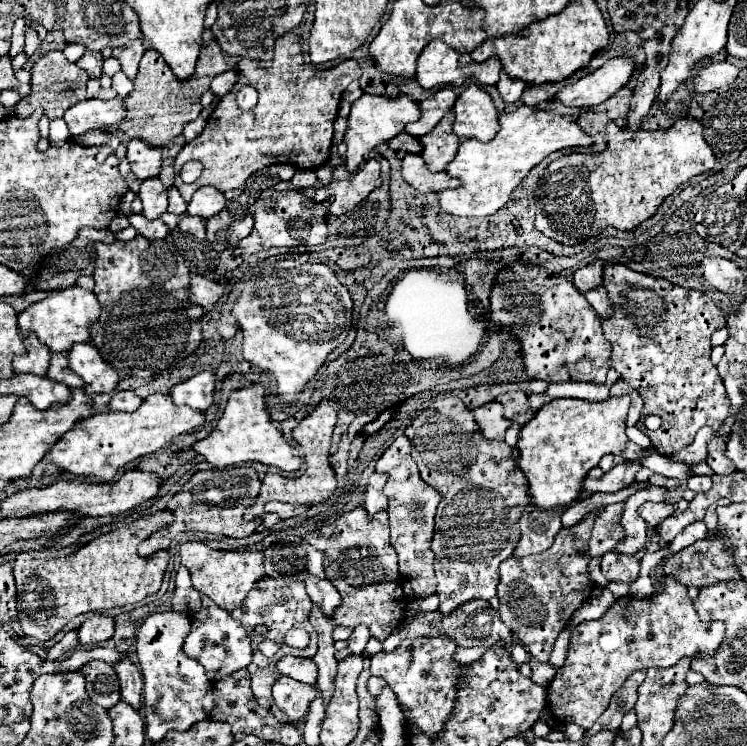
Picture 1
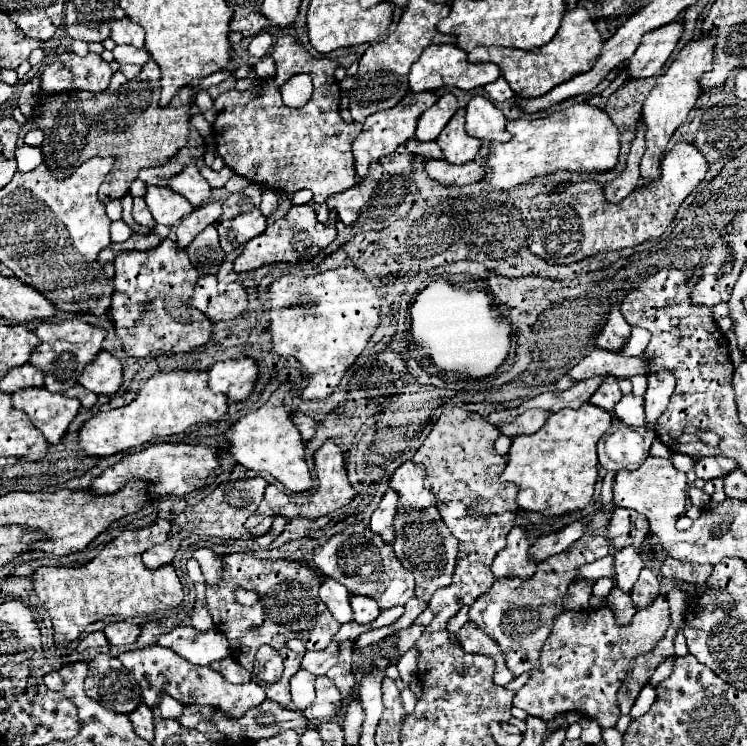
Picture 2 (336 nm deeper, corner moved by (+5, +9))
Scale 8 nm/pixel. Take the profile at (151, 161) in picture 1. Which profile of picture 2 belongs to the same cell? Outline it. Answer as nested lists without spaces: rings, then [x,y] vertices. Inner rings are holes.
[[[196,164],[186,166],[178,176],[170,178],[170,188],[174,192],[182,194],[184,198],[188,198],[194,208],[200,208],[212,196],[212,188],[210,188],[208,180],[200,174]]]

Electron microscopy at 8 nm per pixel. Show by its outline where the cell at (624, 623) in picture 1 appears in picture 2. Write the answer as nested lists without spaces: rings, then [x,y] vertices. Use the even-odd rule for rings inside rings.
[[[658,596],[650,608],[638,610],[630,626],[618,626],[610,608],[598,610],[564,610],[542,646],[540,666],[530,670],[528,682],[516,692],[514,706],[542,720],[554,714],[578,712],[598,720],[602,728],[614,728],[620,718],[616,692],[622,686],[628,664],[640,654],[650,652],[666,634],[670,626],[670,608],[666,596]]]

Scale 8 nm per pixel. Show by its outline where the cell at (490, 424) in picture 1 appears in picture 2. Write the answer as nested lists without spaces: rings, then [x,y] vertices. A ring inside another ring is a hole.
[[[526,410],[512,424],[504,424],[502,434],[510,436],[510,438],[516,438],[520,434],[534,434],[544,426],[544,422],[548,420],[550,414],[552,414],[550,410]]]

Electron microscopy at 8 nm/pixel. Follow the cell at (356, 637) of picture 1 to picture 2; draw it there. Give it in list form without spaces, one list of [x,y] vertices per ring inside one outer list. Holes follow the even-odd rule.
[[[352,596],[350,598],[352,602],[352,610],[354,610],[354,620],[358,624],[370,624],[378,618],[380,614],[380,608],[378,604],[372,600],[372,598],[366,598],[366,596]]]

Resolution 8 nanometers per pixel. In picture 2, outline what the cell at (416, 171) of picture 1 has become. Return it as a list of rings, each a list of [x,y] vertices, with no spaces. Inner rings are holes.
[[[478,158],[468,164],[450,164],[446,160],[428,160],[426,162],[426,172],[432,180],[444,184],[444,186],[466,186],[480,182],[486,174],[484,162]]]

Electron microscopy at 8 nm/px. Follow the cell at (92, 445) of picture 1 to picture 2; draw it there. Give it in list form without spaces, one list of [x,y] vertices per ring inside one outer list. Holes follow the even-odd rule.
[[[176,370],[154,374],[128,406],[98,412],[80,430],[80,446],[88,456],[112,456],[142,444],[186,432],[194,424],[216,422],[228,412],[226,394],[214,394],[208,388],[208,374],[198,370]]]

